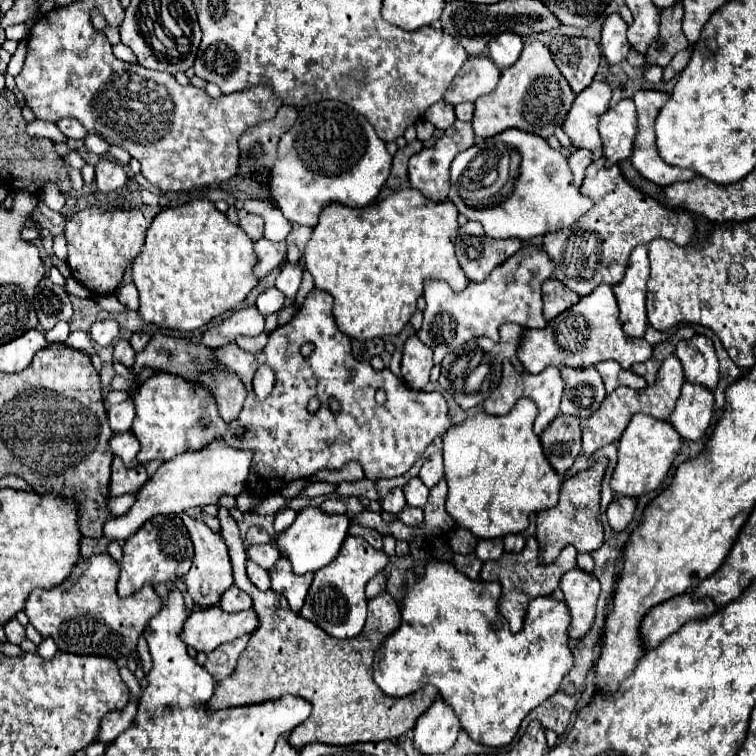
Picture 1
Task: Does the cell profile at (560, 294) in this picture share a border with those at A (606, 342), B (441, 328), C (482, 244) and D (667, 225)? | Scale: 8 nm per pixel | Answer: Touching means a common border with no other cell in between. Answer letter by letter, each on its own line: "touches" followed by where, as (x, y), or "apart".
A: touches (565, 310)
B: touches (542, 298)
C: apart
D: touches (567, 286)

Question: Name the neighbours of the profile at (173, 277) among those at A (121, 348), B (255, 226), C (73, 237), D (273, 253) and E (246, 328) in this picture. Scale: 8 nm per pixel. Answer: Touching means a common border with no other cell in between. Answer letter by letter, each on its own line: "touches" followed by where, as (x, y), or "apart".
A: apart
B: touches (246, 232)
C: touches (143, 243)
D: touches (257, 262)
E: touches (231, 311)

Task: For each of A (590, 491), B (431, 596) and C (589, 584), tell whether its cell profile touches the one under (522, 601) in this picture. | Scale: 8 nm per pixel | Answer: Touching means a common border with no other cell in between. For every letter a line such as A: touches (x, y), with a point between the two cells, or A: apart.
A: touches (559, 553)
B: touches (499, 611)
C: touches (563, 575)

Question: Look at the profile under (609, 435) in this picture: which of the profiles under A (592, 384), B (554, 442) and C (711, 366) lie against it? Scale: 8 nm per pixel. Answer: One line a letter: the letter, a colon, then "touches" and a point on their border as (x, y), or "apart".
A: touches (597, 409)
B: touches (581, 437)
C: touches (681, 366)

